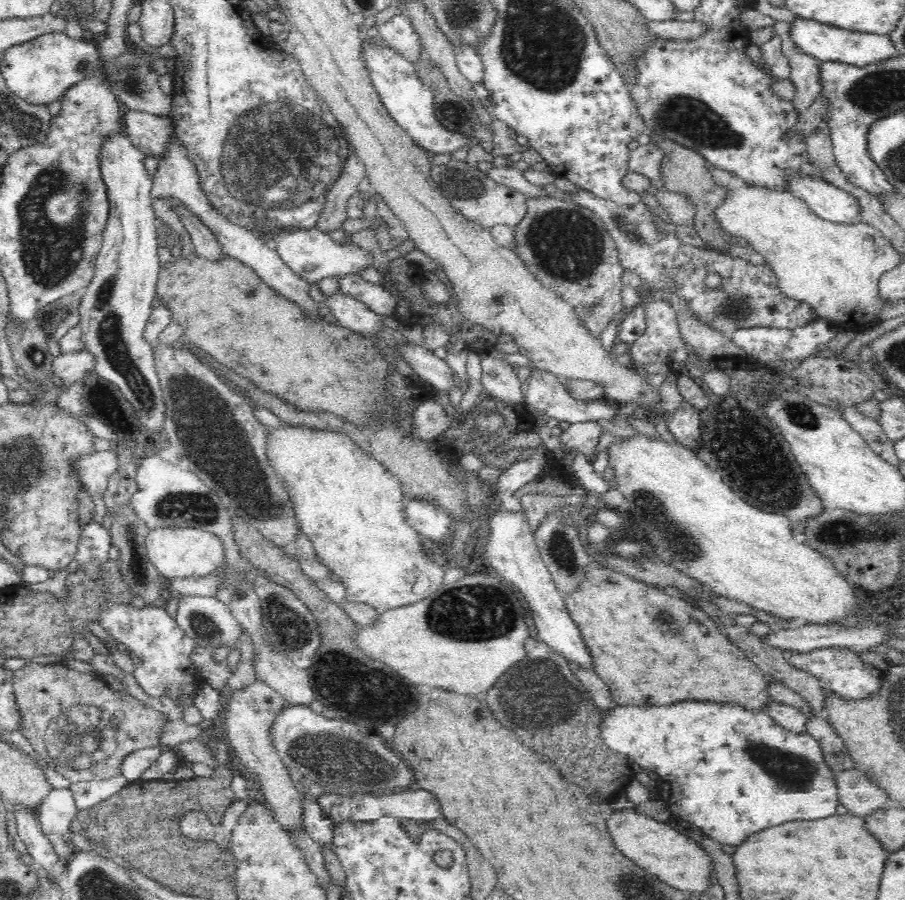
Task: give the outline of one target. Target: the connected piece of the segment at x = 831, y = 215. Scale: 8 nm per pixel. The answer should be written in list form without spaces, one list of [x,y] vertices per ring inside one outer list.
[[[802,176],[786,181],[790,181],[790,192],[804,199],[820,218],[848,226],[864,223],[860,199],[848,191],[835,187],[824,179],[811,180]]]

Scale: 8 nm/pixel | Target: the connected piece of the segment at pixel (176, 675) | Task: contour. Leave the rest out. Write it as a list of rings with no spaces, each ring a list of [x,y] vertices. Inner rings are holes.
[[[106,599],[99,610],[98,624],[114,638],[116,644],[124,646],[130,652],[130,656],[136,658],[133,675],[148,696],[153,696],[156,701],[164,696],[164,698],[170,698],[178,706],[194,706],[196,704],[198,690],[202,684],[206,684],[202,672],[198,671],[198,666],[192,660],[192,654],[194,654],[198,643],[186,635],[178,623],[174,621],[174,618],[166,612],[165,606],[145,605],[144,608],[136,608],[131,602],[116,603],[116,601]]]

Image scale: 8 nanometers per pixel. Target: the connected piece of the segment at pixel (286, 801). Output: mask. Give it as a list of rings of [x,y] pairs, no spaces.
[[[257,679],[240,690],[231,690],[228,707],[222,710],[221,716],[225,718],[226,736],[229,738],[231,752],[245,765],[248,772],[255,774],[259,786],[259,790],[255,790],[258,798],[268,805],[278,825],[282,826],[290,838],[294,838],[297,833],[306,832],[306,796],[292,780],[272,737],[272,726],[276,724],[281,711],[291,705],[294,704],[291,704],[280,691]]]

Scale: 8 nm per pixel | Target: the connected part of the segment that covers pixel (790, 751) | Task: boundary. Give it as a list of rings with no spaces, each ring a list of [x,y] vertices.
[[[695,700],[676,702],[676,704],[670,704],[670,706],[619,705],[616,710],[604,712],[602,738],[606,749],[612,754],[612,757],[619,756],[636,762],[642,768],[642,772],[647,770],[656,772],[662,778],[662,782],[664,782],[662,786],[671,792],[671,802],[678,805],[678,810],[676,812],[672,810],[672,814],[682,816],[684,820],[698,826],[704,833],[709,834],[713,840],[722,845],[738,847],[740,844],[746,843],[753,834],[762,833],[762,830],[772,829],[792,822],[792,820],[810,821],[827,818],[836,814],[836,808],[840,806],[840,799],[838,799],[840,787],[838,787],[838,781],[836,781],[836,771],[826,763],[818,740],[809,733],[796,734],[791,730],[785,729],[768,712],[746,710],[742,706],[734,706],[733,704],[727,704],[727,702],[715,704],[715,702],[696,702]]]

